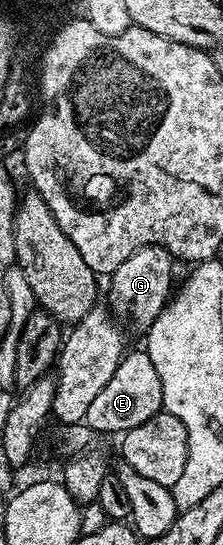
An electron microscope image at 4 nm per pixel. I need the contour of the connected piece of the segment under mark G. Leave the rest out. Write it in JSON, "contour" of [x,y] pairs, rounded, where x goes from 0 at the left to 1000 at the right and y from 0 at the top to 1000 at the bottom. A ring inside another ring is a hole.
{"contour":[[[650,451],[592,462],[592,470],[574,470],[574,477],[556,477],[556,484],[538,484],[538,492],[520,492],[520,499],[484,510],[484,517],[498,517],[507,574],[529,580],[538,574],[570,576],[623,609],[668,606],[673,596],[726,578],[767,552],[771,534],[785,530],[780,488],[789,477],[762,468],[753,455],[731,451]]]}

